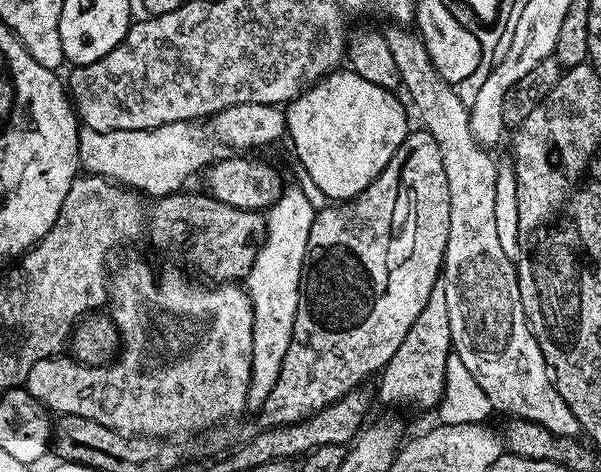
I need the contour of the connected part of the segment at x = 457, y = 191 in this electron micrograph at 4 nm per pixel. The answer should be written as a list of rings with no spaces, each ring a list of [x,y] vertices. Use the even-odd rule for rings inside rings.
[[[391,25],[383,31],[389,50],[393,52],[393,62],[397,64],[402,86],[407,86],[415,111],[422,126],[441,145],[441,161],[445,161],[445,181],[449,181],[449,241],[443,258],[441,282],[445,289],[445,305],[449,309],[449,333],[453,354],[465,363],[469,373],[476,378],[485,396],[496,412],[504,411],[504,416],[526,419],[536,423],[549,433],[564,437],[575,437],[581,428],[573,409],[557,393],[554,382],[547,370],[547,362],[535,340],[535,334],[527,323],[523,302],[519,292],[517,267],[512,259],[505,257],[497,238],[497,217],[493,217],[493,200],[497,194],[497,163],[491,160],[492,152],[479,146],[469,129],[471,112],[465,99],[458,95],[456,88],[446,83],[431,64],[429,53],[423,40],[414,30],[403,25]]]

